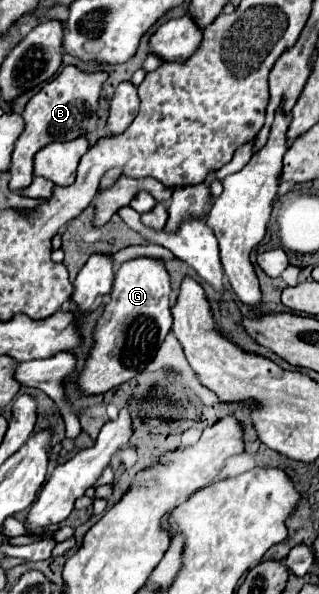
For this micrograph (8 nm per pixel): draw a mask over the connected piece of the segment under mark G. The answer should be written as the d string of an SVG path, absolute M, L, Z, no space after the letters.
M140 256L126 260L120 266L110 292L110 302L94 328L96 344L78 378L78 384L86 394L104 394L134 378L152 362L164 336L172 328L170 292L170 274L162 260Z

